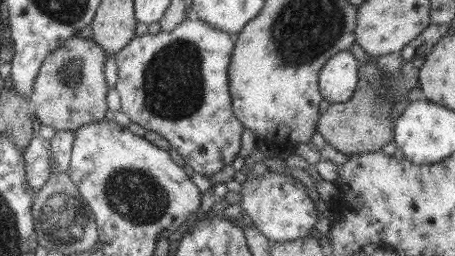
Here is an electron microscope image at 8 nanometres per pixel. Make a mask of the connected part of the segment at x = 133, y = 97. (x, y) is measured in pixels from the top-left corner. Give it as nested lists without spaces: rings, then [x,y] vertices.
[[[193,16],[185,18],[169,32],[161,30],[153,35],[135,35],[130,44],[115,54],[118,76],[115,90],[121,100],[119,110],[125,112],[131,122],[140,124],[145,131],[163,136],[181,154],[186,164],[205,177],[226,167],[231,168],[241,148],[241,134],[245,128],[232,111],[227,76],[233,47],[233,35]]]

